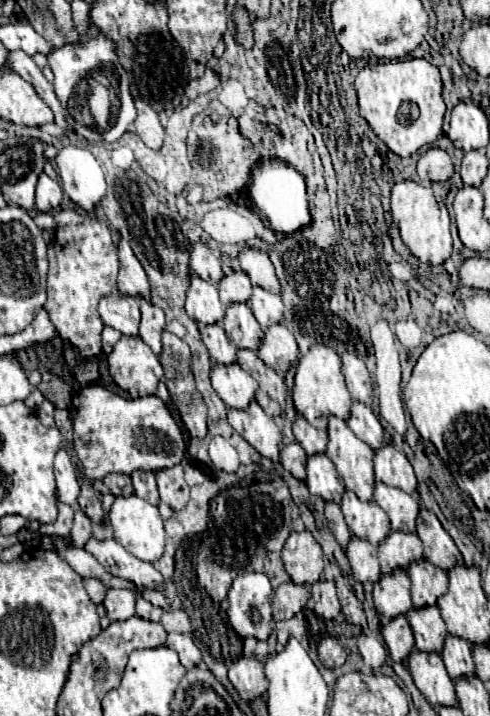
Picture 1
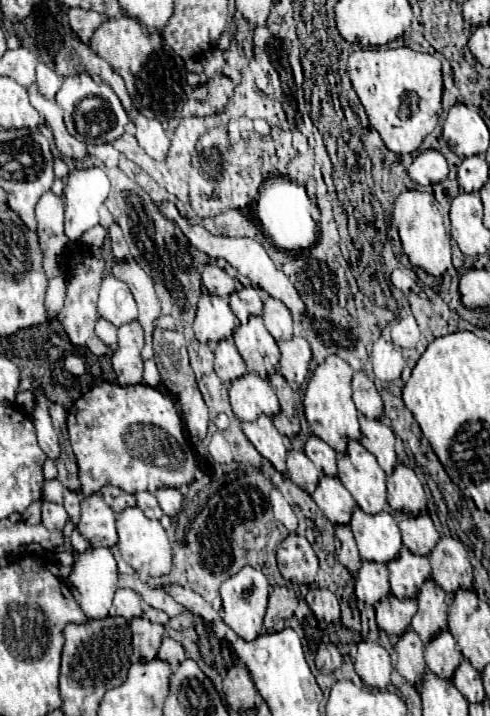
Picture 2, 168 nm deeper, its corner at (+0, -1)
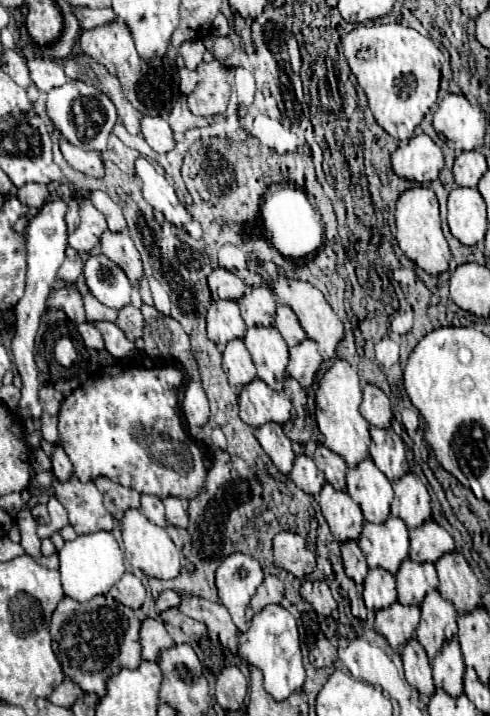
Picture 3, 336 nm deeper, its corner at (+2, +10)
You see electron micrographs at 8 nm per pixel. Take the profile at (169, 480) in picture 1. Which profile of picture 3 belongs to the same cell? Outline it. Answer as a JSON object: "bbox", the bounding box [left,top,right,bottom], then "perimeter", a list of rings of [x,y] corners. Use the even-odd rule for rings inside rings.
{"bbox":[163,497,187,527],"perimeter":[[[163,497],[163,505],[167,509],[167,521],[175,527],[187,527],[187,511],[179,497]]]}

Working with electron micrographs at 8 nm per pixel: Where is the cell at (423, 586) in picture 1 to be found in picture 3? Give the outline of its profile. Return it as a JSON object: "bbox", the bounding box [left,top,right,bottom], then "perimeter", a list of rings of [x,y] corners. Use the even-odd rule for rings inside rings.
{"bbox":[417,591,457,659],"perimeter":[[[429,591],[421,603],[421,621],[417,625],[417,641],[425,647],[429,659],[433,659],[443,641],[449,637],[455,637],[457,633],[457,611],[453,609],[453,603],[441,597],[441,593]]]}

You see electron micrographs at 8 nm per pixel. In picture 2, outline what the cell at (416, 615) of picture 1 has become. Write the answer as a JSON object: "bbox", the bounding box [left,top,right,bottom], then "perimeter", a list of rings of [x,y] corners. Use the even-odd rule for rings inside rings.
{"bbox":[425,630,461,680],"perimeter":[[[445,630],[425,646],[427,668],[445,680],[451,680],[455,668],[461,664],[461,654],[457,650],[455,638]]]}

